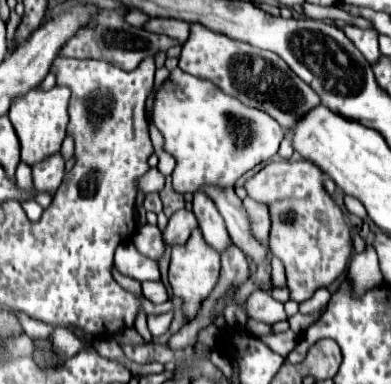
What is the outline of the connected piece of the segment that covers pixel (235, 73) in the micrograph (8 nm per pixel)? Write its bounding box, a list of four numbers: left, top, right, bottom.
[180,23,320,133]

